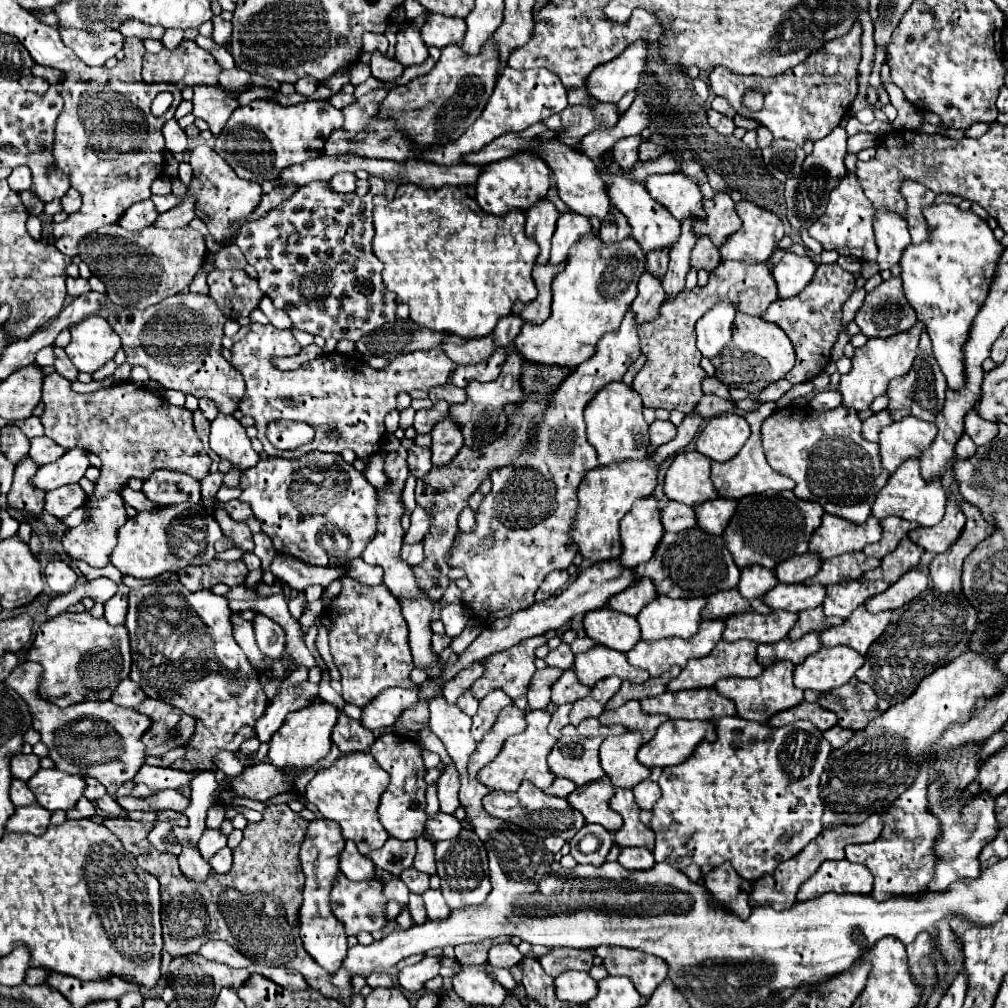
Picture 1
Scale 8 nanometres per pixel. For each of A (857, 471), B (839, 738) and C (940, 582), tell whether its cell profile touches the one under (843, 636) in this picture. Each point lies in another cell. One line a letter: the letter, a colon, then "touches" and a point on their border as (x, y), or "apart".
A: apart
B: apart
C: touches (878, 637)

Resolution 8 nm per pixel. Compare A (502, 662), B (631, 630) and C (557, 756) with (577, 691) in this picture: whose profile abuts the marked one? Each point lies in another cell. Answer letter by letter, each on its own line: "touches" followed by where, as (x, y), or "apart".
A: apart
B: apart
C: apart

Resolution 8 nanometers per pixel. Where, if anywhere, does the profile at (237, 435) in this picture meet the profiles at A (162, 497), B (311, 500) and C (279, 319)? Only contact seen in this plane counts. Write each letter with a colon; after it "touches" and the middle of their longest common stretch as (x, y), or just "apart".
A: apart
B: touches (251, 466)
C: apart

